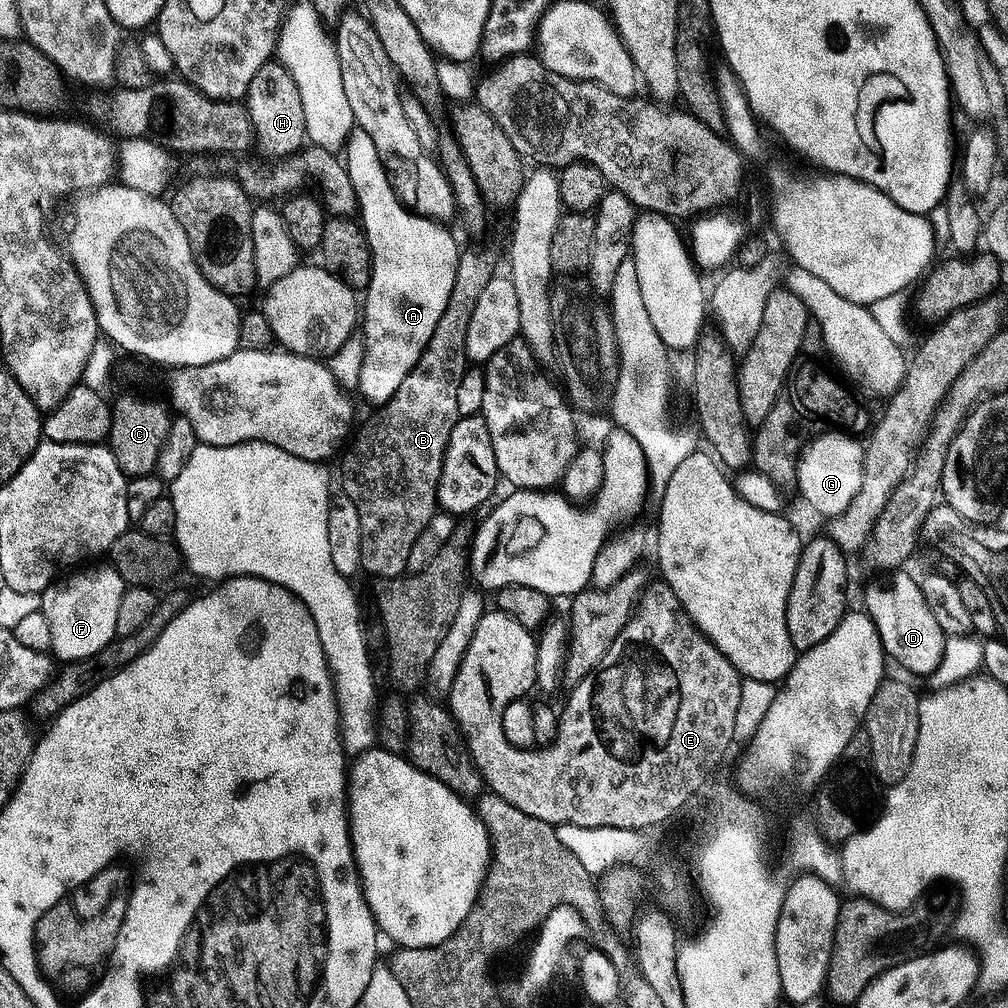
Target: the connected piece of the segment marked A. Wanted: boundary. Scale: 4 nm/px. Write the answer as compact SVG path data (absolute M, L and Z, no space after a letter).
M353 131L346 145L347 152L348 173L354 182L354 190L360 203L358 216L372 251L372 281L366 290L368 305L365 303L362 308L362 335L366 358L358 392L370 403L376 404L375 406L383 406L392 401L394 394L398 394L398 386L406 382L414 366L418 366L430 338L434 338L434 330L438 327L442 314L446 314L446 302L450 302L450 294L454 291L454 278L462 248L461 245L456 245L455 238L444 229L447 227L443 223L417 216L401 204L396 189L388 181L378 150L374 150L374 142L370 142L370 134Z

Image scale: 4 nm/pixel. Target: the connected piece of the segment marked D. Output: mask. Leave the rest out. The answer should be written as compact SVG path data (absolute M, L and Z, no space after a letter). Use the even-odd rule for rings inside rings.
M901 570L896 573L874 578L864 594L864 610L875 622L885 653L896 660L906 671L916 675L931 677L944 657L946 637L928 608L928 603L920 592L919 581Z

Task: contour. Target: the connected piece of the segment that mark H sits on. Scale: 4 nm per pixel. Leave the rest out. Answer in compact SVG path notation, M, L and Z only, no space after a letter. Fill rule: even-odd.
M270 62L254 74L246 97L248 116L256 131L255 147L260 148L268 162L279 162L296 155L305 147L308 140L306 130L306 106L302 106L302 94L298 94L298 82L279 62Z

